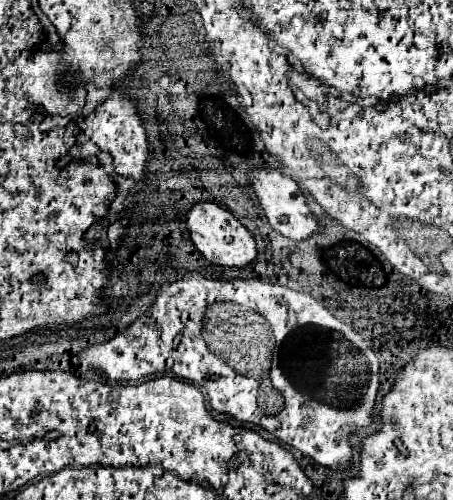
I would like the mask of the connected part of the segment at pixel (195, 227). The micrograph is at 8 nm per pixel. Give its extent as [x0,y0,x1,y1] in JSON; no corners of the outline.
[185,201,257,267]

